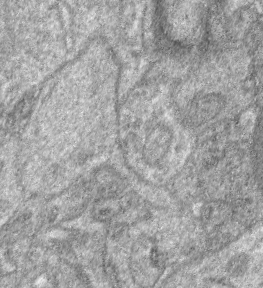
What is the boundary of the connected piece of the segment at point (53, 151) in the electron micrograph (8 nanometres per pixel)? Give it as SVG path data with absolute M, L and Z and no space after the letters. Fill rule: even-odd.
M95 38L74 61L65 64L41 85L34 96L34 107L19 133L18 168L20 183L26 195L45 198L56 196L76 182L88 182L97 169L108 167L125 181L128 189L142 202L166 210L195 209L184 206L169 186L150 184L127 165L119 144L116 96L119 73L119 64L107 43L101 38Z

